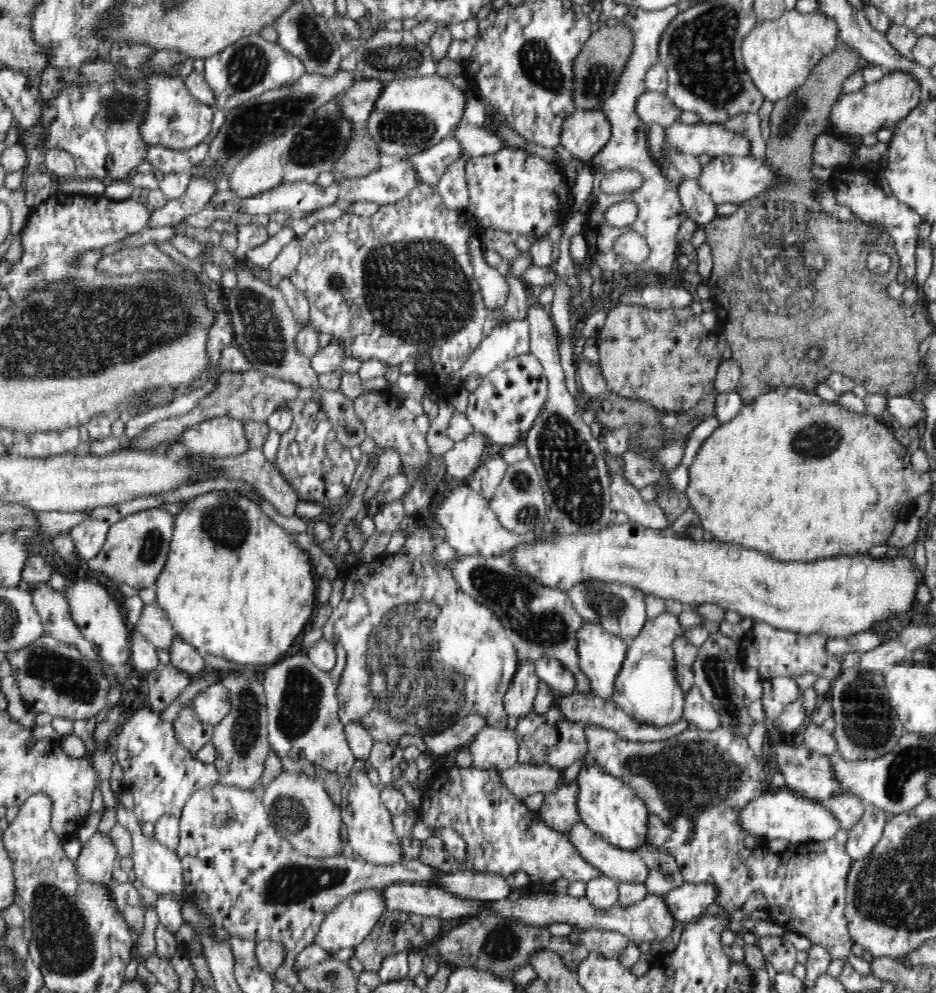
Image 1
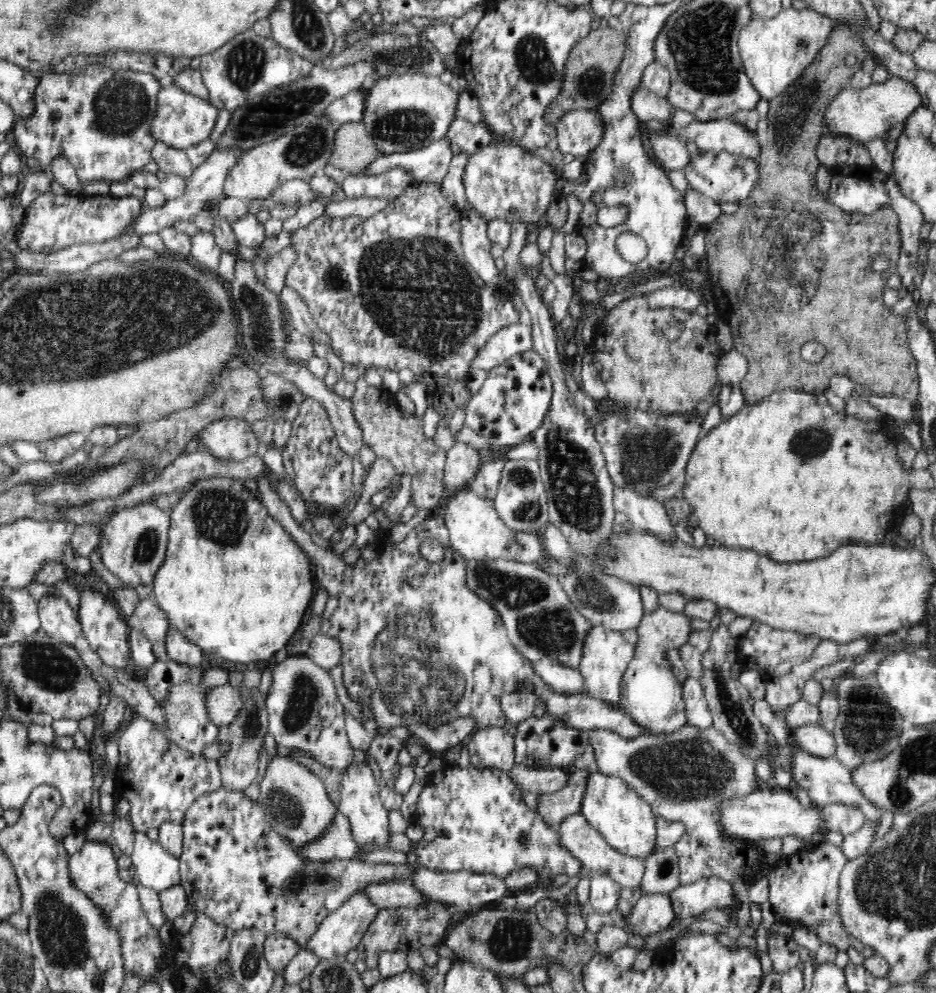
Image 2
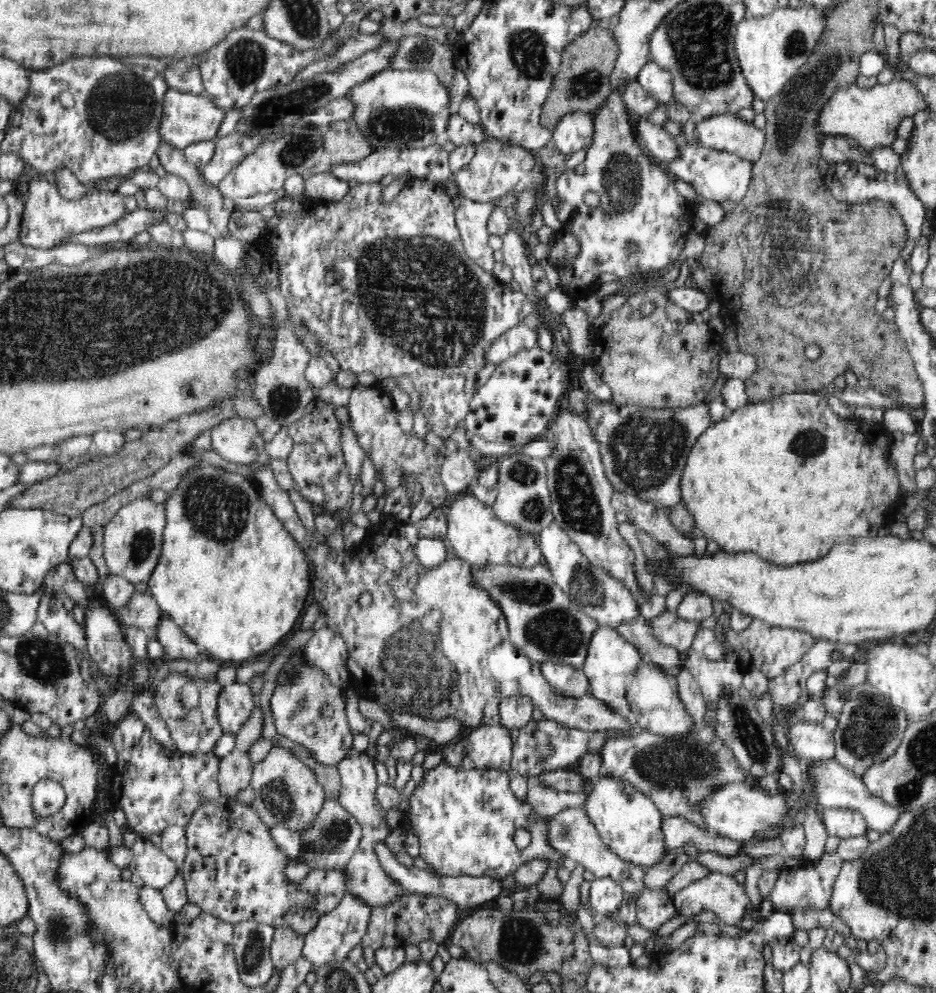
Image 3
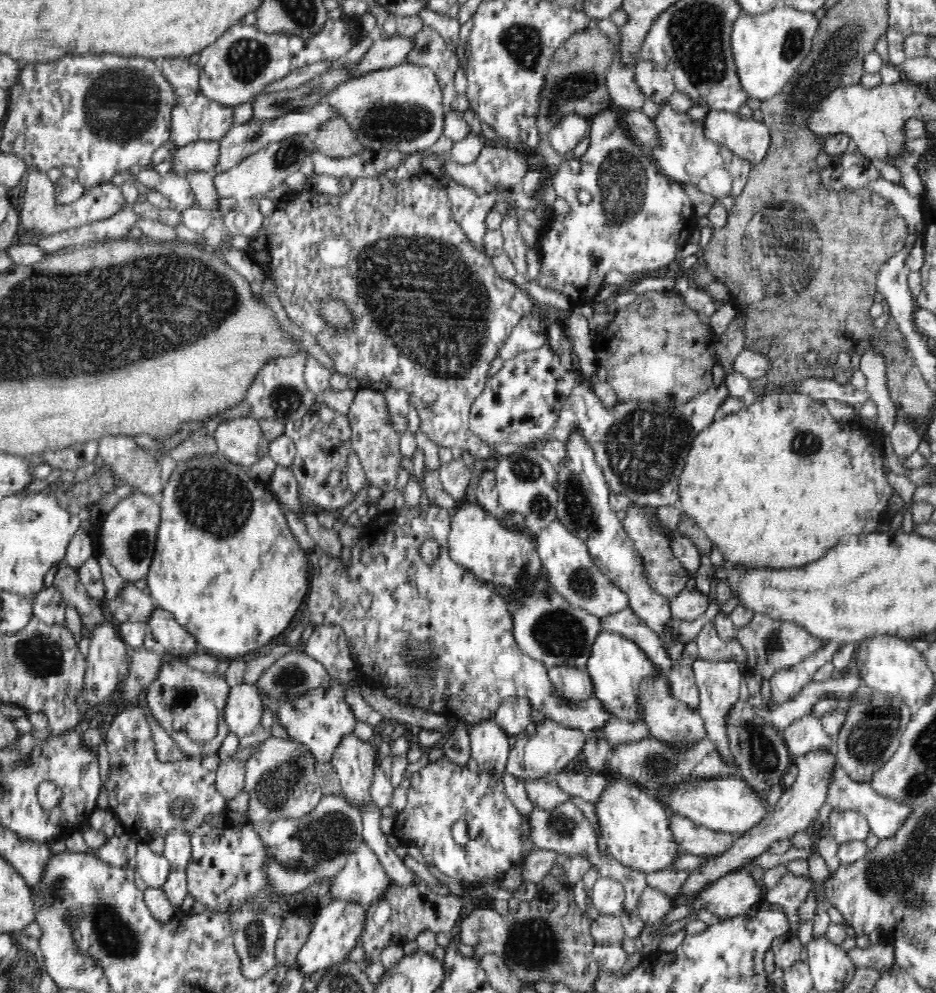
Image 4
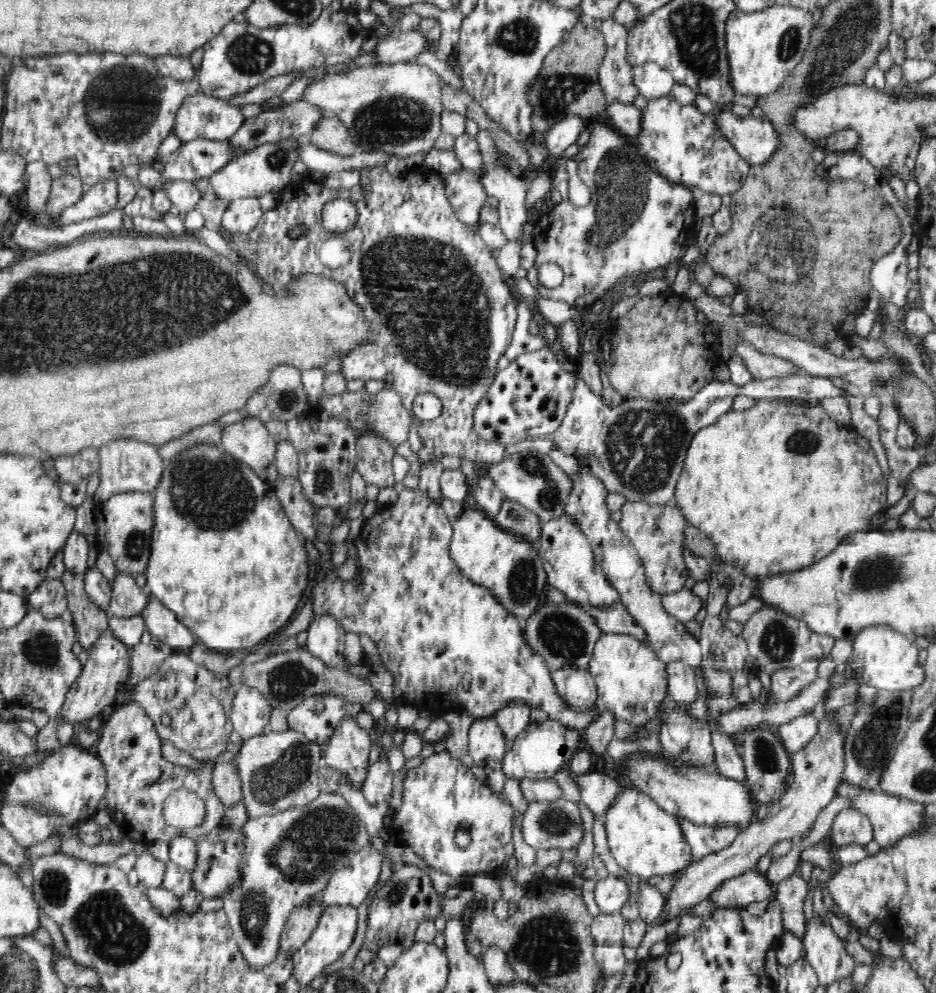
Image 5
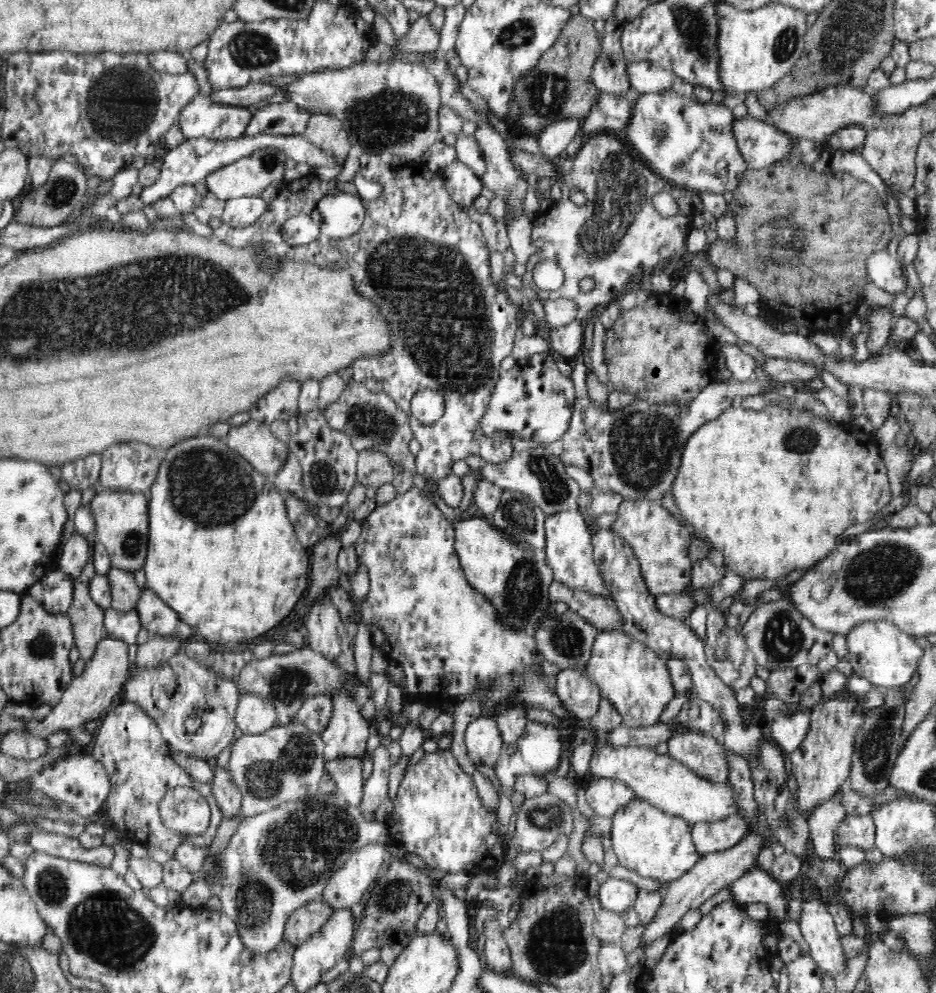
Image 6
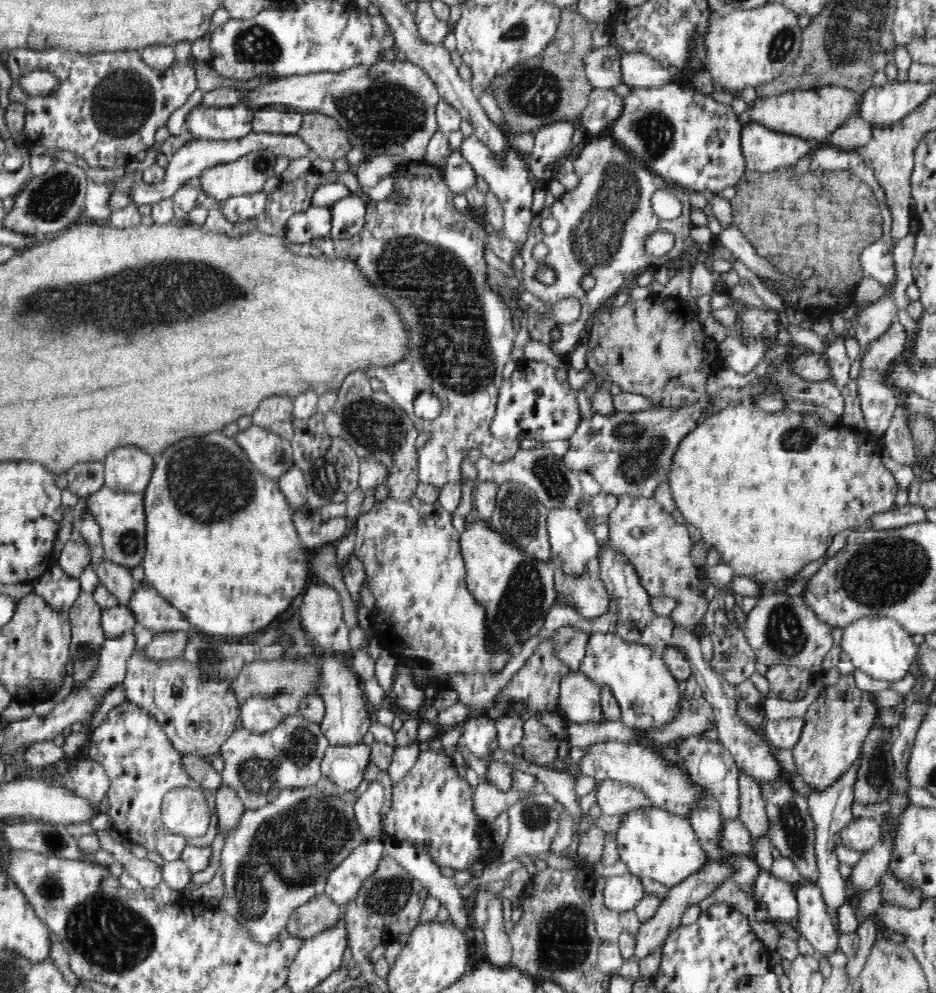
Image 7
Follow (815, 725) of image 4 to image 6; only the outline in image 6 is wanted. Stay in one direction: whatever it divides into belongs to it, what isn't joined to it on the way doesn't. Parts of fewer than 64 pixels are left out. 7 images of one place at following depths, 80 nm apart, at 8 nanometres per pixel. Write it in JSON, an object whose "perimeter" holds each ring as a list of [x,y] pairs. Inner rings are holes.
{"perimeter":[[[795,713],[764,724],[768,738],[784,754],[794,752],[809,727],[809,713]]]}

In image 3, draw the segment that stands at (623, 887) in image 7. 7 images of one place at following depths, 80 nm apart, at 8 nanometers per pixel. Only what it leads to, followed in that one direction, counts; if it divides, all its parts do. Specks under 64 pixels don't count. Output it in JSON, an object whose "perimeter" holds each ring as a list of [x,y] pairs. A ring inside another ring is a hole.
{"perimeter":[[[595,878],[590,885],[589,907],[598,916],[614,914],[624,902],[625,892],[612,878]]]}

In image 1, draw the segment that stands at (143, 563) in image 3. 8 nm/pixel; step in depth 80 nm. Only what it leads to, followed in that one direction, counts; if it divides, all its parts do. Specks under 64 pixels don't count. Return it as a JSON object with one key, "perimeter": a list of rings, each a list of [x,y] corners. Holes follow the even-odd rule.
{"perimeter":[[[161,507],[122,517],[122,520],[111,525],[104,548],[98,556],[87,562],[87,568],[92,573],[105,574],[108,579],[139,591],[157,585],[158,576],[166,565],[170,551],[174,520],[175,518]]]}

